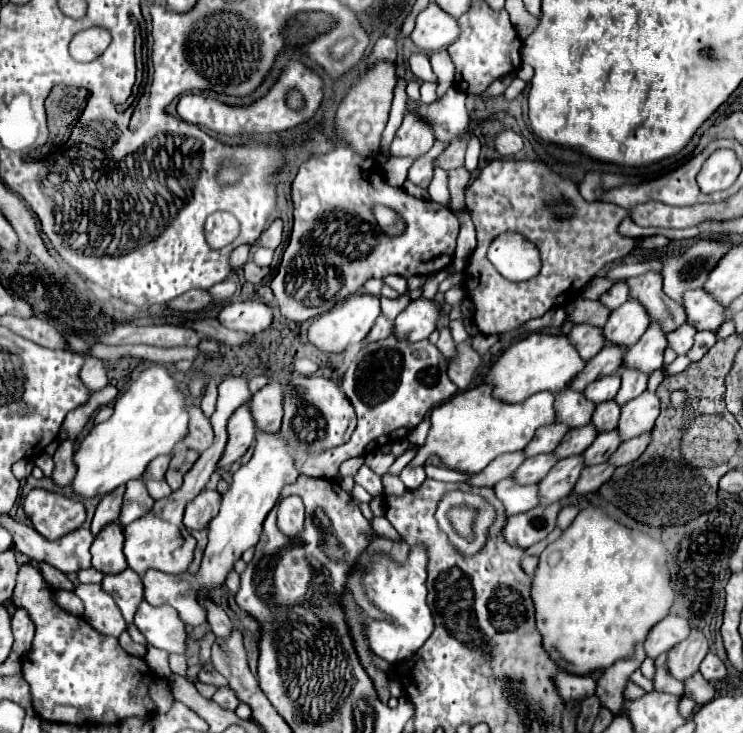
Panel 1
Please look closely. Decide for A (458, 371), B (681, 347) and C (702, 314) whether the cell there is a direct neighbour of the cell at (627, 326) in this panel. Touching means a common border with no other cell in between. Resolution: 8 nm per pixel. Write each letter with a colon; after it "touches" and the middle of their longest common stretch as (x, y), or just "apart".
A: apart
B: apart
C: apart

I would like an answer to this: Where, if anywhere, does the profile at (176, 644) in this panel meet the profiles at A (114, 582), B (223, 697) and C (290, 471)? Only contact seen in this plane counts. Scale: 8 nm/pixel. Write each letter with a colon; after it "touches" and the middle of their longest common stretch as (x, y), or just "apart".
A: touches (136, 610)
B: apart
C: touches (169, 606)

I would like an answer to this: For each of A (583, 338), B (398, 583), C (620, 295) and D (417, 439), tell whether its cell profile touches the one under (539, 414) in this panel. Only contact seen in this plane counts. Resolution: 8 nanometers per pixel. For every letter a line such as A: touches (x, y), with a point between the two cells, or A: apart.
A: apart
B: apart
C: apart
D: touches (427, 432)

